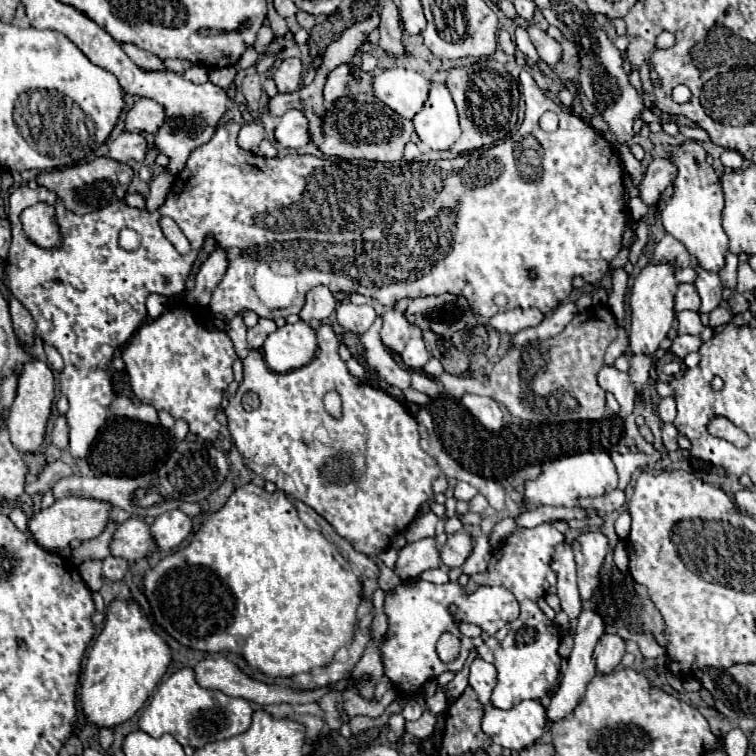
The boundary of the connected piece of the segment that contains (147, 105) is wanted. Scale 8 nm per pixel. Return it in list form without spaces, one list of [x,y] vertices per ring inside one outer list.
[[[137,99],[135,107],[125,117],[125,131],[141,133],[141,135],[153,135],[165,119],[163,105],[155,103],[153,99]]]

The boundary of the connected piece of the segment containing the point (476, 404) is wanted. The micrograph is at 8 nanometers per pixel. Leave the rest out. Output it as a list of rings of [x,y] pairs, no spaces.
[[[465,395],[461,399],[461,403],[473,413],[473,417],[489,431],[497,433],[503,429],[503,411],[499,407],[499,403],[491,397],[483,397],[483,395]]]

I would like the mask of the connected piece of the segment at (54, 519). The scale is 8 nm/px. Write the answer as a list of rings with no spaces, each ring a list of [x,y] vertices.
[[[65,497],[55,501],[53,507],[41,509],[39,513],[29,519],[29,529],[33,533],[33,539],[43,545],[49,551],[69,547],[71,541],[87,541],[95,539],[103,533],[107,523],[111,521],[111,505],[103,503],[99,499],[85,499],[85,497]]]

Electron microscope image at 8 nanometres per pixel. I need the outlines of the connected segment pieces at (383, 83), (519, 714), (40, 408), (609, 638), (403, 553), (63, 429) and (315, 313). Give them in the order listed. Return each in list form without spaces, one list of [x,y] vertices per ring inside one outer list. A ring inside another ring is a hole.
[[[397,67],[377,75],[373,89],[385,105],[389,105],[401,117],[413,119],[427,101],[429,81],[415,71]]]
[[[521,701],[519,705],[515,705],[513,709],[507,709],[507,711],[497,709],[497,707],[487,707],[485,715],[483,715],[483,731],[493,739],[493,743],[507,747],[507,749],[521,751],[521,749],[533,745],[545,733],[545,727],[547,727],[545,713],[547,713],[547,709],[539,701]]]
[[[31,361],[21,367],[19,373],[19,387],[17,387],[17,397],[11,405],[9,417],[7,417],[7,429],[11,433],[11,443],[21,451],[21,453],[39,453],[41,445],[45,441],[45,429],[47,421],[51,415],[55,399],[55,377],[47,363],[43,361]]]
[[[615,633],[603,635],[595,647],[597,671],[599,673],[611,673],[621,663],[623,655],[625,655],[625,641]]]
[[[427,537],[415,543],[409,543],[399,551],[399,559],[395,565],[395,573],[403,579],[417,579],[419,573],[427,569],[437,569],[441,565],[439,549],[435,545],[435,537]]]
[[[65,415],[61,417],[57,417],[57,421],[55,421],[55,427],[53,427],[53,431],[51,431],[51,437],[53,437],[53,443],[59,447],[59,449],[67,449],[67,443],[69,443],[69,439],[67,439],[67,419],[65,419]]]
[[[319,285],[319,289],[311,289],[311,291],[307,293],[305,305],[303,305],[299,317],[301,317],[303,321],[309,321],[309,319],[327,321],[327,319],[333,315],[335,307],[337,307],[337,301],[335,301],[333,293],[331,293],[327,287]]]

